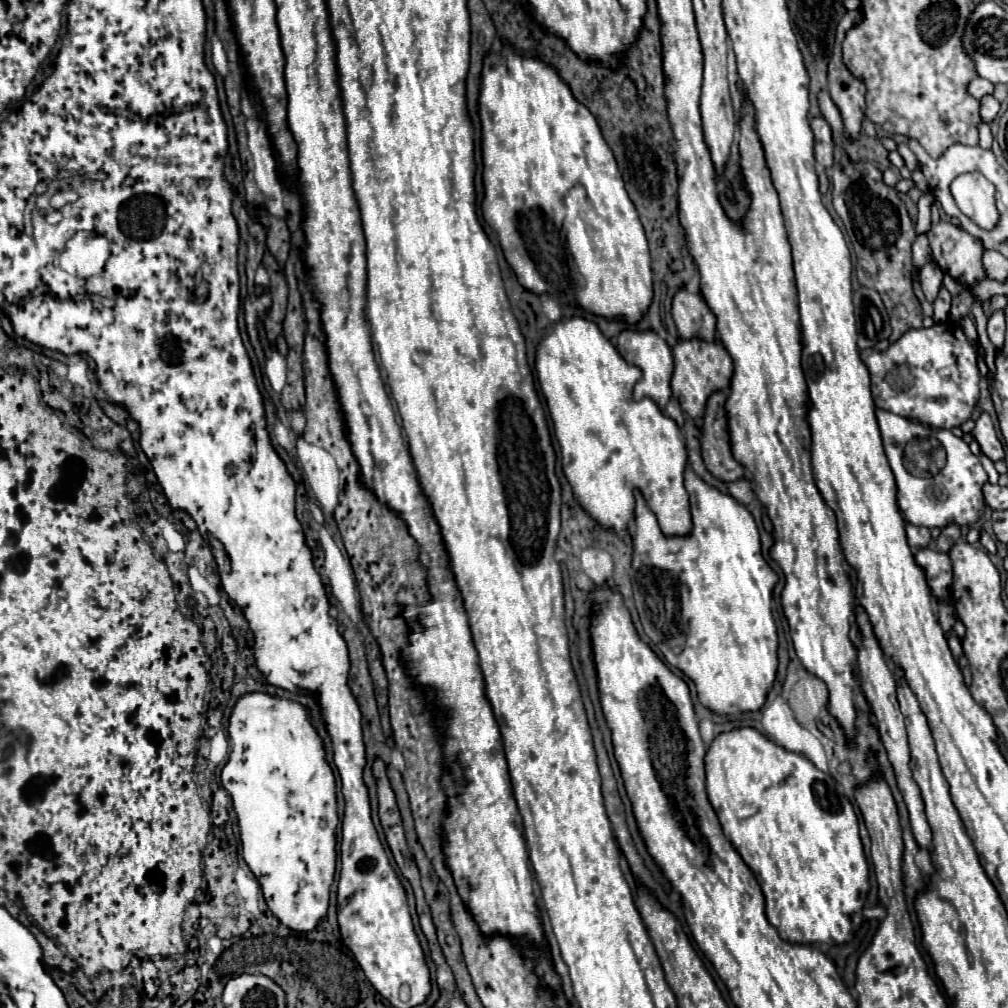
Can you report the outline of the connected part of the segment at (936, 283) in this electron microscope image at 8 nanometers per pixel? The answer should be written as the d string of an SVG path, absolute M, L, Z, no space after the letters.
M927 262L919 270L919 280L921 280L921 288L923 288L923 294L925 294L927 302L933 302L937 298L937 292L941 288L941 282L943 282L941 268L937 268L935 262Z

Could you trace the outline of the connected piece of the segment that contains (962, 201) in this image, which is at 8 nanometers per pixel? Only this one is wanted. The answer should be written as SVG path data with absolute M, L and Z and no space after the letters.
M979 172L961 174L951 182L951 194L959 210L969 216L979 228L993 230L999 220L995 204L995 188Z

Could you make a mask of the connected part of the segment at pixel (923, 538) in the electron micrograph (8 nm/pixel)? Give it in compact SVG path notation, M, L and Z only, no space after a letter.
M907 522L907 540L911 548L925 548L931 544L931 532L923 526L915 526Z

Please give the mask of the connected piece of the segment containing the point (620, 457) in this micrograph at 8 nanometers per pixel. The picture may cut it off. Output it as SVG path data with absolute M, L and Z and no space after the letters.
M581 316L563 318L551 328L551 332L537 346L535 369L555 426L555 436L561 446L563 472L573 486L577 502L603 528L625 536L627 522L635 508L633 488L639 488L649 508L659 518L659 526L665 536L687 534L691 530L691 514L687 490L683 486L683 470L687 466L685 440L675 420L665 416L653 400L633 400L633 384L641 378L641 370L633 368L633 364L625 364L599 326Z

